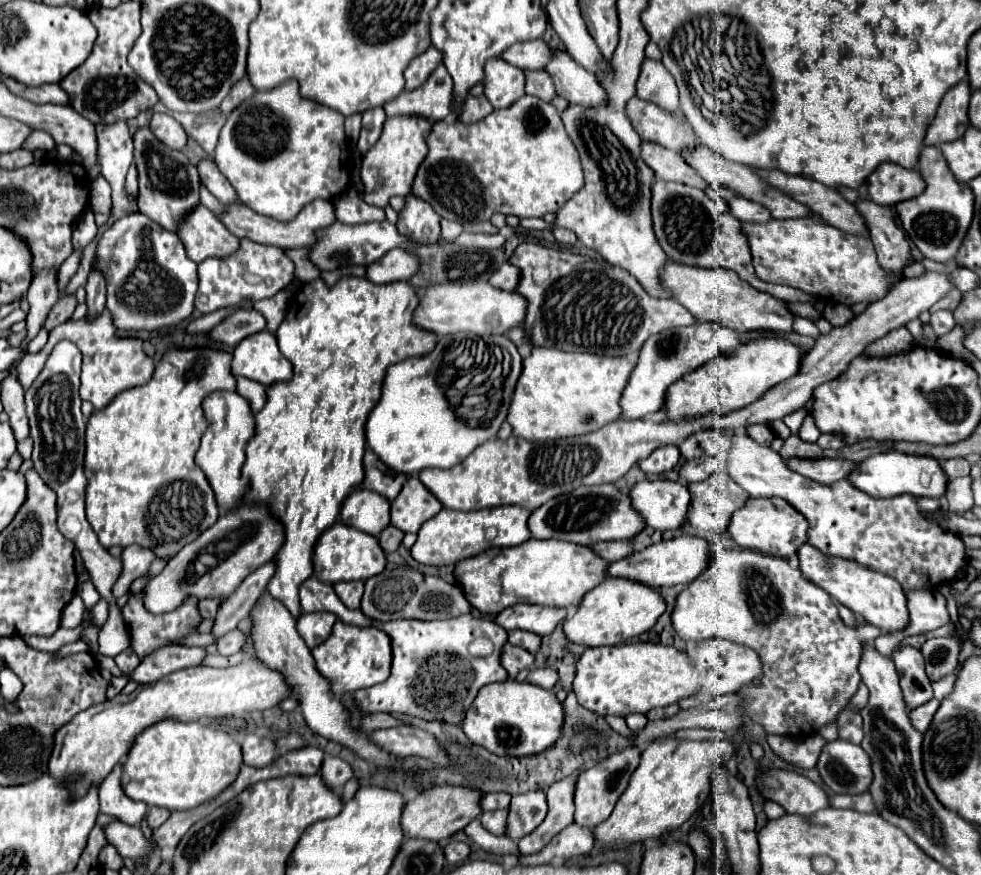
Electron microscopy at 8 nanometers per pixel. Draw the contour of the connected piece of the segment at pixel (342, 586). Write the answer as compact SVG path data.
M340 581L340 583L334 583L334 591L348 609L358 609L362 593L364 593L364 581Z

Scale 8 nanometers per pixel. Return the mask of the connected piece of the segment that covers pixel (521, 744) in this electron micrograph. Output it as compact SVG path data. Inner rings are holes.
M508 679L502 683L486 685L478 691L476 701L464 715L462 729L474 745L480 745L490 753L520 757L548 749L560 737L562 721L564 709L556 701L554 691Z

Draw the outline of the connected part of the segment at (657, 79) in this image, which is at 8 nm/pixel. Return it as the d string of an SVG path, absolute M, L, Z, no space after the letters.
M644 59L642 71L636 83L638 97L650 103L658 103L664 111L678 115L678 87L662 61Z

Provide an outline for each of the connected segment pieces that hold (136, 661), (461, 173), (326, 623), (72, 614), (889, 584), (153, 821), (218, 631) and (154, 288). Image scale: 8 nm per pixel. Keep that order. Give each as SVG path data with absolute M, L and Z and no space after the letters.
M124 651L124 653L116 655L114 661L116 661L116 665L120 667L122 673L132 673L140 665L140 657L134 651Z
M534 95L516 99L512 107L494 109L482 121L472 125L464 125L460 121L436 121L426 135L426 145L428 155L416 171L412 195L430 203L440 217L462 225L488 221L494 213L516 215L518 219L544 217L546 213L554 213L562 207L584 185L578 151L564 131L560 113L554 105L544 103Z
M302 613L296 621L296 629L306 641L306 645L314 649L320 643L324 643L324 639L328 639L334 621L336 617L332 613Z
M74 595L72 601L70 601L70 603L64 607L64 611L62 611L62 625L70 625L70 627L80 625L80 623L82 623L84 609L86 609L86 607L84 607L80 595Z
M802 545L798 549L800 557L800 571L806 579L828 591L838 603L846 605L852 613L864 617L870 625L880 627L884 633L900 631L908 625L908 609L906 609L906 595L900 583L884 573L876 573L868 567L860 567L852 559L840 559L832 555L824 555L820 549L812 545Z
M150 807L146 821L148 821L148 827L150 827L150 829L156 829L156 827L160 827L168 817L170 817L170 811L164 811L162 807Z
M266 563L260 569L256 569L254 573L250 573L242 585L226 599L222 599L218 615L214 619L212 625L212 635L214 639L220 639L222 635L226 635L228 631L236 629L236 625L250 615L252 607L256 605L258 597L264 593L270 577L274 575L274 563Z
M142 213L126 215L104 231L96 245L92 269L102 271L106 279L106 309L120 331L156 331L178 325L194 311L196 263L188 259L176 233L166 231Z

